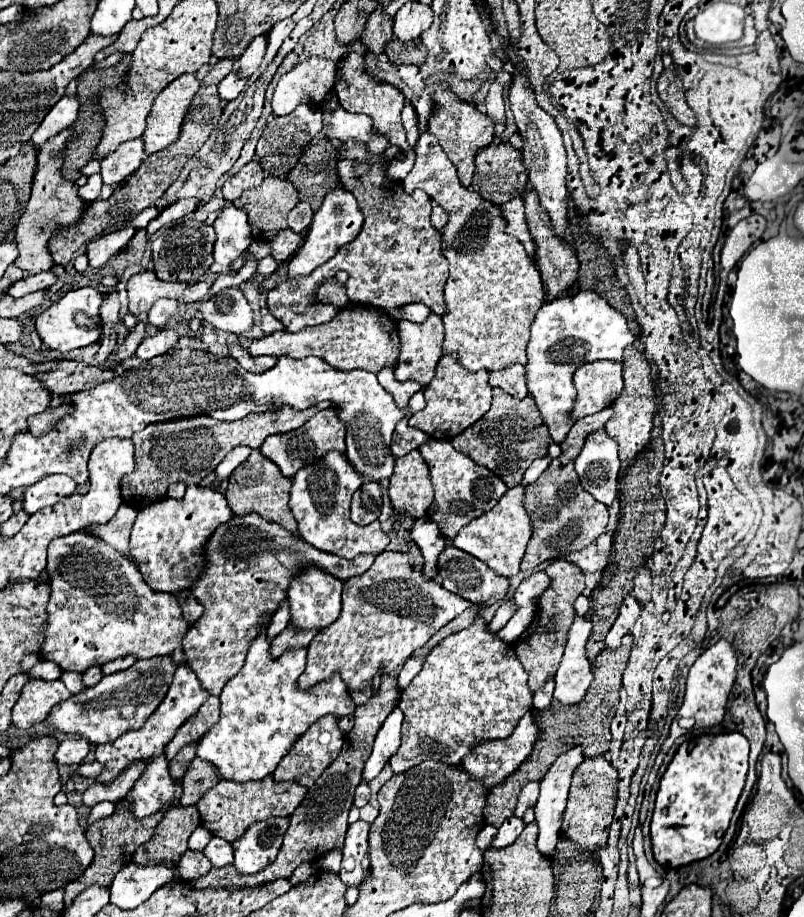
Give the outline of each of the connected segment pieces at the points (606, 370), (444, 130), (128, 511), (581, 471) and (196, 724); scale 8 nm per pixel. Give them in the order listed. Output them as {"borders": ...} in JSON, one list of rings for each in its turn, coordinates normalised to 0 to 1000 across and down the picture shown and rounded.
{"borders":[[[[743,393],[720,399],[713,410],[713,419],[718,423],[713,456],[723,458],[733,451],[740,451],[760,443],[762,436],[772,430],[775,423],[772,395]]],[[[546,92],[541,96],[541,103],[539,103],[539,120],[536,120],[536,126],[534,126],[534,135],[531,135],[531,142],[546,153],[549,161],[553,164],[553,168],[558,170],[558,174],[566,179],[568,183],[568,190],[571,190],[571,196],[573,196],[573,203],[583,203],[586,196],[588,196],[588,188],[591,188],[591,168],[608,159],[611,153],[613,153],[613,131],[601,124],[593,116],[573,109],[558,94],[553,92]]],[[[150,550],[150,554],[146,556],[146,563],[136,571],[113,574],[113,576],[108,576],[108,580],[123,585],[126,589],[131,589],[141,598],[146,598],[153,606],[165,611],[160,606],[160,580],[163,580],[168,565],[170,565],[170,556],[163,554],[160,550]]],[[[752,467],[733,473],[723,495],[715,502],[715,513],[725,532],[755,552],[767,541],[767,506],[767,482],[762,482]]],[[[260,759],[255,763],[255,768],[248,772],[248,776],[235,783],[223,798],[218,800],[218,805],[210,809],[210,816],[205,818],[208,829],[215,829],[215,824],[235,809],[245,807],[248,803],[252,803],[255,798],[260,798],[260,794],[272,785],[272,761],[270,759]]]]}

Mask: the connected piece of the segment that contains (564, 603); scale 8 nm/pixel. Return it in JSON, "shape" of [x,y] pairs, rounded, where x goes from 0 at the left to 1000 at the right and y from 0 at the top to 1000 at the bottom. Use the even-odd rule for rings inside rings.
{"shape":[[[690,611],[678,622],[685,630],[685,639],[673,648],[670,661],[668,661],[668,674],[663,680],[650,689],[650,694],[641,700],[641,711],[658,735],[658,750],[668,755],[678,742],[693,733],[693,726],[700,715],[700,707],[705,700],[705,687],[715,674],[713,654],[728,643],[728,630],[720,617],[705,613],[705,611]]]}

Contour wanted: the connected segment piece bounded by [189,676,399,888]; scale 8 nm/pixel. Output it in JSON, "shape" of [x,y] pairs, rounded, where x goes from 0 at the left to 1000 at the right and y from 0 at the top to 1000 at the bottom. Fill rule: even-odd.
{"shape":[[[476,737],[469,757],[456,766],[444,770],[442,774],[442,794],[429,803],[429,814],[419,829],[404,838],[404,842],[397,846],[397,851],[382,862],[379,872],[372,877],[372,881],[362,888],[362,901],[354,909],[350,929],[345,931],[342,940],[330,944],[325,951],[315,955],[300,955],[290,947],[290,942],[282,942],[280,947],[262,947],[260,953],[255,953],[250,960],[238,960],[235,964],[240,968],[302,968],[302,966],[325,966],[332,962],[340,962],[345,957],[362,957],[364,949],[377,940],[392,940],[399,931],[424,925],[429,907],[432,907],[432,888],[439,879],[439,866],[447,853],[451,851],[451,835],[456,827],[461,824],[461,816],[466,809],[466,803],[471,794],[476,792],[479,783],[486,779],[486,774],[496,766],[496,746],[491,737]]]}

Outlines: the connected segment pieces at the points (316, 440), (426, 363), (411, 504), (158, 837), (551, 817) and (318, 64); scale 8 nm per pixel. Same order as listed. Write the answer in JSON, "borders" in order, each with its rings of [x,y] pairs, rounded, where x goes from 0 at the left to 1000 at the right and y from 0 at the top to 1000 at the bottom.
{"borders":[[[[412,445],[397,449],[394,454],[389,454],[384,460],[379,460],[374,467],[369,467],[364,471],[335,475],[327,482],[327,486],[322,489],[322,493],[330,495],[337,504],[342,504],[347,508],[350,517],[357,519],[357,521],[362,521],[377,508],[399,502],[409,491],[429,493],[429,462],[424,462],[417,447],[412,447]]],[[[536,342],[526,353],[499,351],[499,388],[496,388],[496,406],[491,412],[496,417],[519,414],[524,419],[534,419],[546,390],[551,388],[551,353],[549,345]]],[[[521,491],[491,502],[491,515],[484,526],[484,545],[491,561],[526,565],[539,547],[539,530],[534,508]]],[[[215,879],[203,888],[203,894],[193,901],[193,909],[183,920],[173,923],[165,931],[170,942],[203,942],[218,947],[225,931],[233,927],[238,907],[248,901],[245,879]]],[[[710,816],[690,829],[680,846],[673,851],[673,866],[665,877],[665,896],[670,901],[668,927],[675,933],[685,933],[693,923],[710,844],[723,831],[725,831],[723,816]]],[[[389,61],[364,72],[350,83],[337,116],[342,126],[354,126],[369,118],[369,113],[382,113],[384,118],[399,118],[404,105],[417,94],[419,70],[409,63]]]]}

